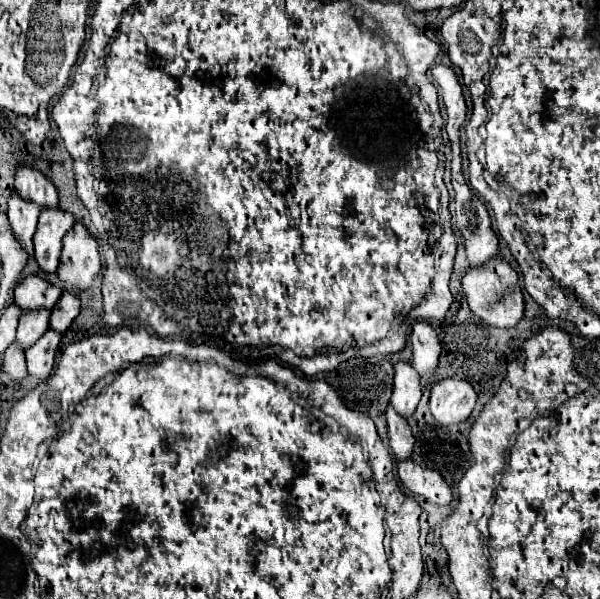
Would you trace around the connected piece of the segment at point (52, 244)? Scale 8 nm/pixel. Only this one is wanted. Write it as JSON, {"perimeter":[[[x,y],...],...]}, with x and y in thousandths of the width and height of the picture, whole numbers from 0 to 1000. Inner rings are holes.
{"perimeter":[[[68,352],[62,392],[55,396],[58,406],[58,432],[65,439],[65,452],[72,459],[92,459],[102,442],[102,416],[105,396],[122,379],[122,362],[108,352]]]}

